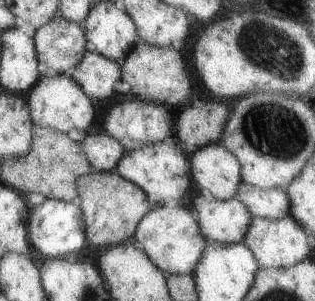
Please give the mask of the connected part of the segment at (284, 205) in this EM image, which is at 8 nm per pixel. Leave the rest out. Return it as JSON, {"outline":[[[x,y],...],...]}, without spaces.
{"outline":[[[241,182],[234,198],[244,203],[253,217],[282,219],[290,214],[290,201],[280,187],[262,189]]]}

